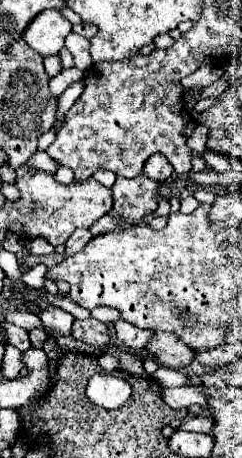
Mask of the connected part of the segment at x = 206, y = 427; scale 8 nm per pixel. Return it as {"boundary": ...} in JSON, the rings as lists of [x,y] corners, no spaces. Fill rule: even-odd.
{"boundary":[[[197,415],[195,419],[189,419],[187,423],[183,423],[185,431],[199,431],[199,433],[211,433],[213,431],[213,419],[205,417],[205,415]]]}

